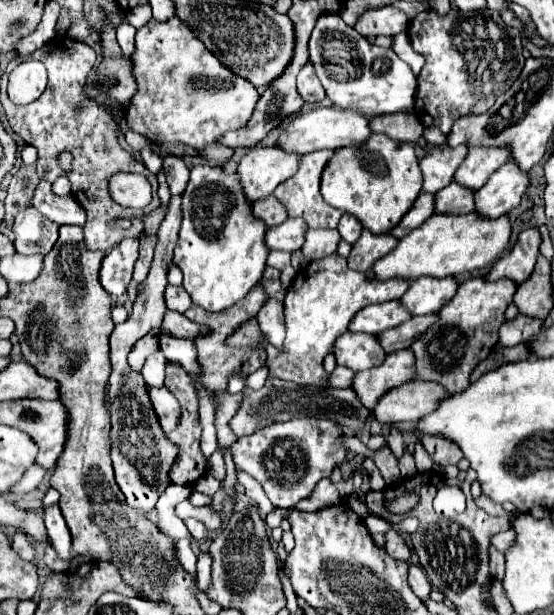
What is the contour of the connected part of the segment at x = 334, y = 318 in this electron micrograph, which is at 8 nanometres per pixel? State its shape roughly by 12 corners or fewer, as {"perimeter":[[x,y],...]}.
{"perimeter":[[332,254],[286,292],[270,376],[326,386],[322,362],[364,306],[412,280],[378,280]]}

